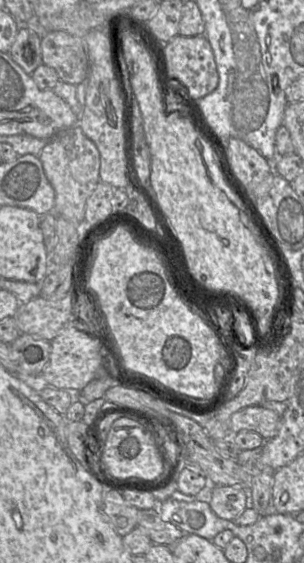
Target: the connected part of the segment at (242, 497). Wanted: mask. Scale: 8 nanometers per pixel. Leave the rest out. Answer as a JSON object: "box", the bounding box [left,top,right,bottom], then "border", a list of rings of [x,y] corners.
{"box":[209,486,249,521],"border":[[[215,486],[209,505],[218,517],[234,521],[249,505],[249,493],[240,487]]]}

